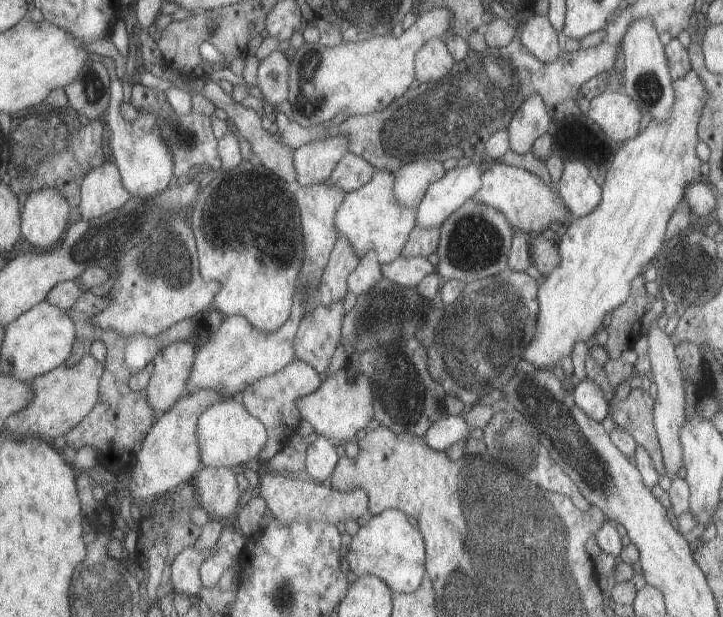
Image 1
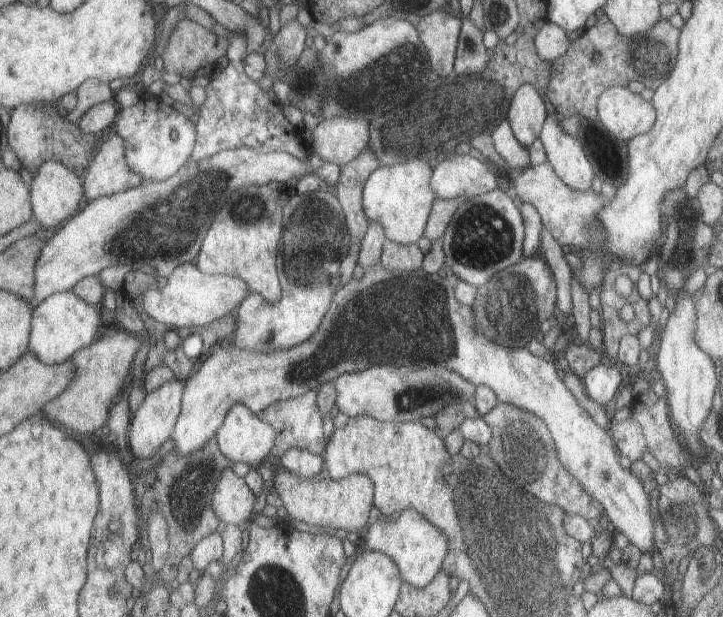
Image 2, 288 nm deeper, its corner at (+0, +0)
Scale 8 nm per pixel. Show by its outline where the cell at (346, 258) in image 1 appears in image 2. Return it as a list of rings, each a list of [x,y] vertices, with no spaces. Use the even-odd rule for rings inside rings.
[[[365,148],[361,156],[353,158],[353,162],[343,166],[343,174],[337,186],[337,198],[349,220],[353,240],[363,240],[369,228],[369,218],[365,216],[363,204],[361,204],[361,192],[369,174],[375,172],[377,168],[381,168],[381,164],[371,148]]]

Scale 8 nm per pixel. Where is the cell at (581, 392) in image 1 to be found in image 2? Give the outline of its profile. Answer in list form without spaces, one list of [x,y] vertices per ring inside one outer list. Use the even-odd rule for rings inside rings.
[[[597,364],[595,368],[591,368],[583,378],[583,386],[585,392],[589,396],[589,400],[593,400],[599,406],[605,406],[607,402],[613,400],[621,380],[625,374],[619,374],[619,370],[615,366],[605,366],[605,364]]]

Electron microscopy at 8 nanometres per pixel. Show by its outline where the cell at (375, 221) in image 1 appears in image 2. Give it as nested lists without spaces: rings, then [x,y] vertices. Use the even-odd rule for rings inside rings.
[[[413,158],[413,160],[391,164],[391,166],[381,166],[369,174],[361,192],[363,212],[369,218],[369,222],[375,220],[383,226],[387,240],[403,244],[403,246],[411,246],[423,238],[433,202],[437,200],[435,192],[429,188],[431,176],[433,176],[431,166],[423,158]]]

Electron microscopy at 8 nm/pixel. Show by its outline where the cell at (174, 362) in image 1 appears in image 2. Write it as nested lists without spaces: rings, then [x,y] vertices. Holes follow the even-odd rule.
[[[171,382],[167,386],[163,386],[161,390],[153,392],[145,404],[133,414],[131,418],[131,424],[129,424],[129,430],[127,430],[127,442],[131,446],[131,452],[137,460],[147,460],[147,458],[157,458],[159,460],[159,450],[161,446],[173,438],[175,434],[175,428],[181,420],[181,414],[183,414],[183,396],[185,396],[185,384],[187,382]]]

